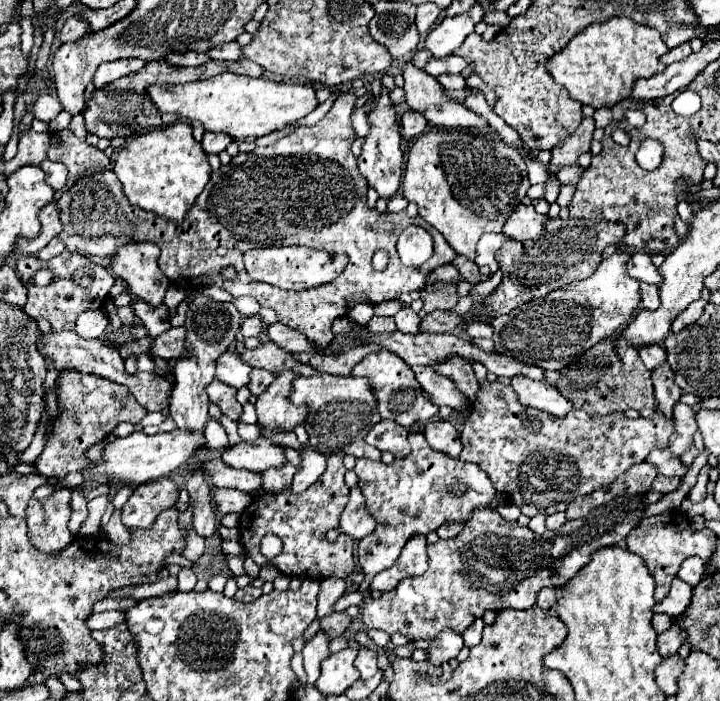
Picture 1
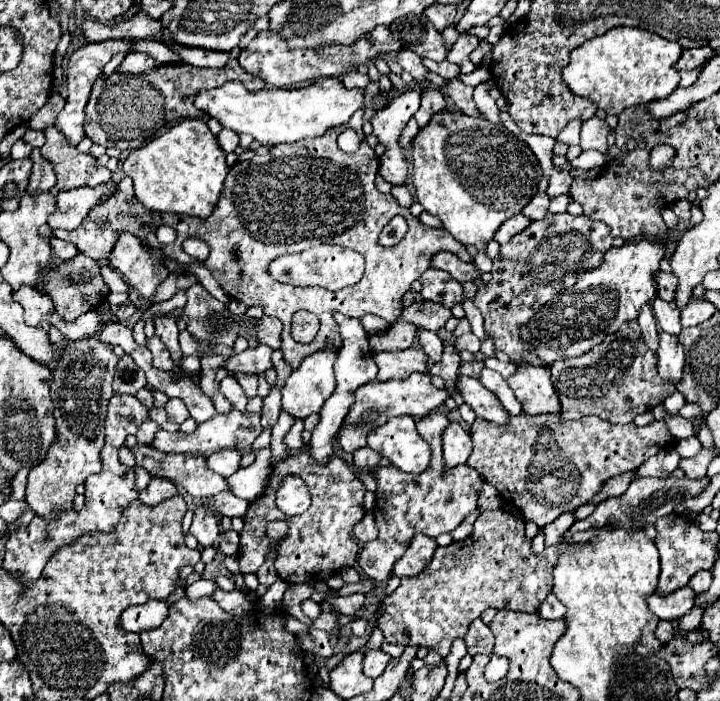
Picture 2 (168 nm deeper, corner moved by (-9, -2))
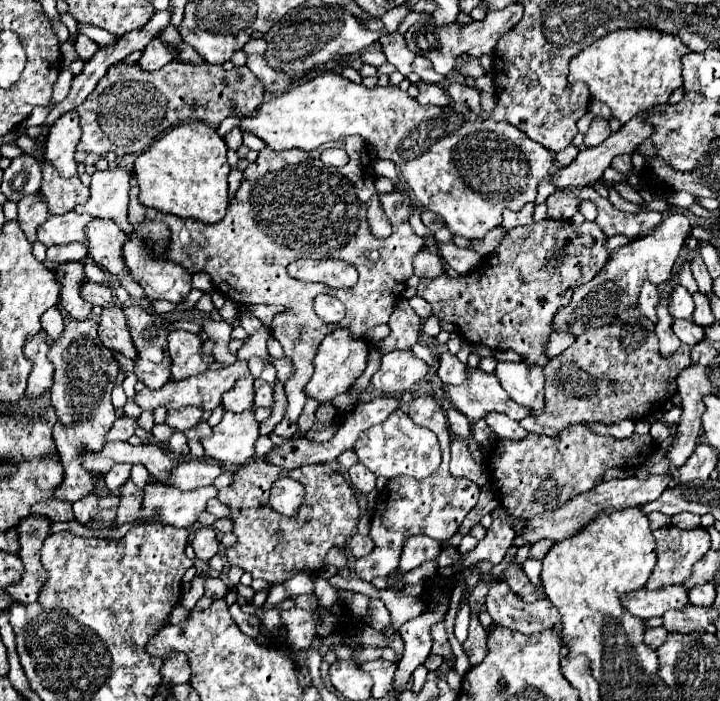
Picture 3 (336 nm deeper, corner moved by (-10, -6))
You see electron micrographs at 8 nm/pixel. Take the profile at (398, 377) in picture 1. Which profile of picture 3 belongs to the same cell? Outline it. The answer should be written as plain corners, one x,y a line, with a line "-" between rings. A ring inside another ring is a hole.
392,351
382,357
380,369
372,375
372,387
384,395
398,395
412,389
428,375
430,367
412,351

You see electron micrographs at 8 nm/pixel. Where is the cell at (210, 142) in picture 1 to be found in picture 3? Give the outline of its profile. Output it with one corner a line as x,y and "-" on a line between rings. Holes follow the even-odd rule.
234,127
230,133
226,133
226,137
224,137
224,141
226,141
226,145
228,145
228,149
232,149
232,151
236,151
240,145
242,145
242,131
238,129
238,127

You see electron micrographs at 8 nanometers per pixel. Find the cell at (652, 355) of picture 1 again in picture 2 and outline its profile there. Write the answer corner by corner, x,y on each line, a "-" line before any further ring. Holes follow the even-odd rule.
643,305
641,307
641,313
637,317
639,325
641,325
641,331
643,331
643,337
645,337
645,343
651,351
657,351
657,341
659,341
659,331
657,331
657,321
653,317
653,309
651,305

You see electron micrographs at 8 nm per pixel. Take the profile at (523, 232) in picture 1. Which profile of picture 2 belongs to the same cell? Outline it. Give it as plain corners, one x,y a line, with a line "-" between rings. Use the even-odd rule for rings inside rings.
517,215
517,217
511,217
511,219
507,219
501,227
499,227
499,239
495,237
495,241
499,241
499,245
503,245
503,243
507,243
513,235
517,235
521,229
525,229
525,225
529,225
531,223
531,219
529,217
525,217
525,215

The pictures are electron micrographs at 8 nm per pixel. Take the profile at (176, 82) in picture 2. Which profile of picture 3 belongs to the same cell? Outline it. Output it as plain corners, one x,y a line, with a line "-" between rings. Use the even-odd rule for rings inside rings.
172,61
160,71
148,73
138,65
118,63
110,67
110,73
98,81
94,93
78,107
82,127
78,151
98,155
112,151
118,157
142,153
174,125
198,119
210,127
218,127
222,119
234,113
234,107
238,113
256,109
262,103
262,95
264,87
248,67
226,71
222,65
202,63
202,67
194,67

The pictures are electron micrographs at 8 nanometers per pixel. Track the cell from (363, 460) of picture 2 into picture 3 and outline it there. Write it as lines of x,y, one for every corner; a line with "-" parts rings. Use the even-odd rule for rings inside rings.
356,463
348,469
348,475
350,475
350,483
354,485
356,491
360,493
370,493
374,487
376,487
376,477
374,473
370,473
362,463

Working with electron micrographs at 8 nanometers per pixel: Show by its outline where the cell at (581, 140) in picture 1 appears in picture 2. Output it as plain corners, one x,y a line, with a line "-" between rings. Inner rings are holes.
597,115
583,121
583,127
581,127
581,149
595,149
595,151
601,151
603,155
607,153
607,135
609,135
609,125
599,119

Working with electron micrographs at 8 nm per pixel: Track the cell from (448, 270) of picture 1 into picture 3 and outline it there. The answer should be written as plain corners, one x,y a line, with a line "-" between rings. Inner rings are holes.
542,219
532,225
514,227
512,231
508,231
500,247
482,259
482,265
478,265
474,273
460,279
452,279
448,275
440,275
436,279
420,279
418,295
432,305
438,319
454,323
468,343
482,343
502,351
512,349
522,357
522,363
544,367
546,361
550,361
550,357
546,355
546,347
552,317
562,305
568,305
576,287
592,281
594,275
604,267
608,259
606,239
606,233
602,233
602,229
594,221
576,225
574,221

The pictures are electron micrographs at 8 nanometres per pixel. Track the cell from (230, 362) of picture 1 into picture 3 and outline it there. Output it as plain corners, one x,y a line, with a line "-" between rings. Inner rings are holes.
256,379
254,381
254,405
256,407
272,407
272,403
274,403
272,385
262,379

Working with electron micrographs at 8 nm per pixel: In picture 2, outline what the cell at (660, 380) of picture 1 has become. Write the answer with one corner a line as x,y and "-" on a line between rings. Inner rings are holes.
659,333
659,349
657,349
657,369
659,375
665,381
673,381
679,383
681,381
681,369
685,365
685,349
683,345
677,341
677,335

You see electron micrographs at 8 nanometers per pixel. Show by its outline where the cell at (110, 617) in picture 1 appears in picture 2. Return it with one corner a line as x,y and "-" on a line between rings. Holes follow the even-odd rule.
147,601
143,605
135,605
123,611
121,625
125,631
149,631
157,629
169,615
169,603
167,601

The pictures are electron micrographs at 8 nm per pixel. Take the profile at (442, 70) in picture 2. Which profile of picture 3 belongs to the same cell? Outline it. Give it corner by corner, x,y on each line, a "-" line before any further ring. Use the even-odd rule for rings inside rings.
418,55
418,57
414,59
414,73
418,73
418,77
420,77
424,83
440,83
442,79
446,79
446,77
442,77
440,73
434,73
434,67
430,65
430,59
426,59
426,57
422,57
422,55

